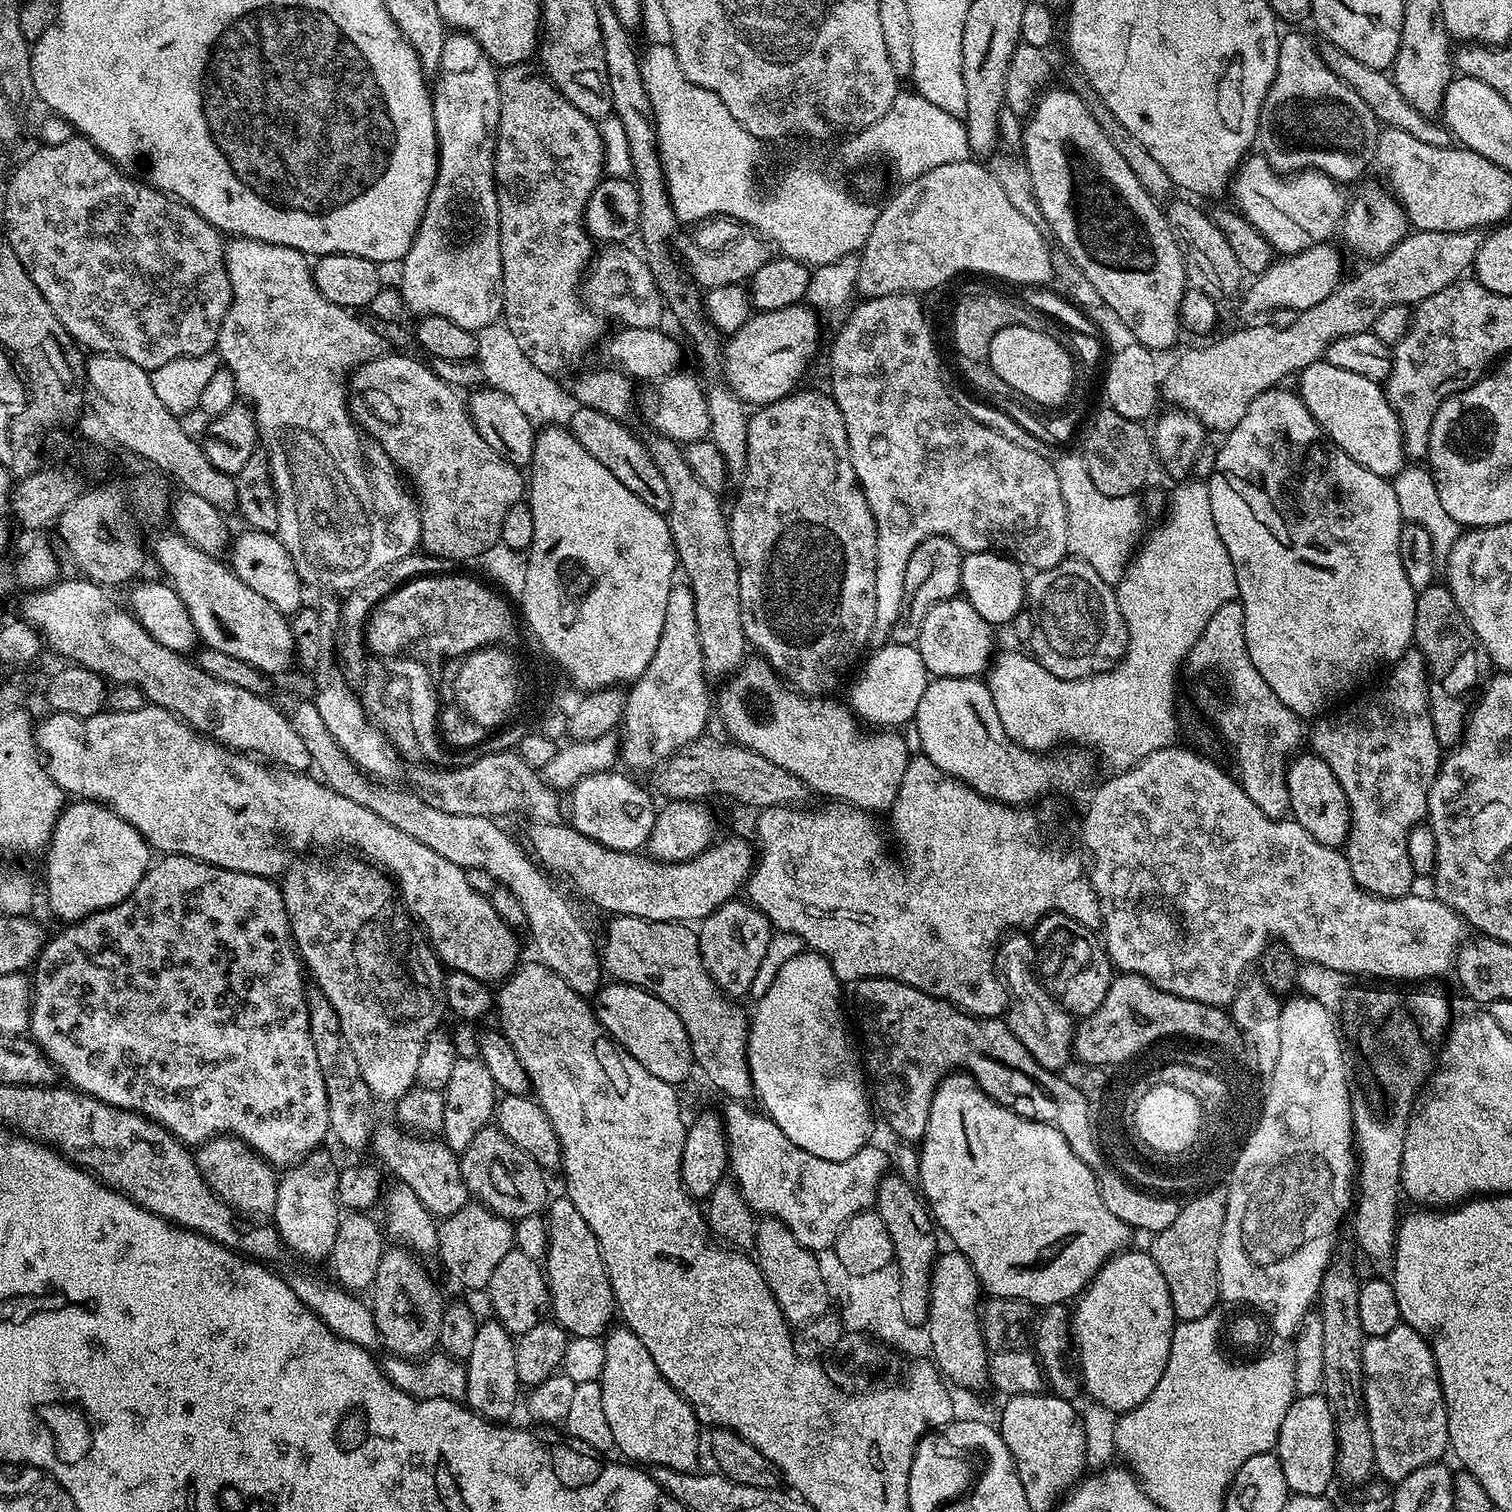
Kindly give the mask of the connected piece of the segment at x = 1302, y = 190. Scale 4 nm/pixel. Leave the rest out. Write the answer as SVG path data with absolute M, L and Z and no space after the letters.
M1263 154L1244 157L1230 181L1230 196L1236 199L1235 207L1270 242L1273 253L1292 256L1315 244L1329 239L1332 227L1346 211L1346 196L1337 181L1324 172L1297 172L1281 174L1270 166Z

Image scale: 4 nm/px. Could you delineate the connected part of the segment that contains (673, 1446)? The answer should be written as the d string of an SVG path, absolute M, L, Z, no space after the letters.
M613 1327L603 1337L606 1362L599 1379L603 1413L613 1434L615 1451L644 1466L695 1473L700 1460L700 1444L702 1448L700 1421L686 1398L662 1378L658 1366L654 1366L654 1358L650 1358L650 1350L642 1346L628 1327L619 1327Z

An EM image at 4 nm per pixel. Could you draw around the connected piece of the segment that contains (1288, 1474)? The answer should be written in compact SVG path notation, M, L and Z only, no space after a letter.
M1300 1394L1292 1401L1290 1410L1286 1410L1286 1419L1282 1421L1282 1430L1276 1439L1274 1452L1280 1457L1289 1493L1323 1496L1329 1491L1327 1488L1336 1476L1336 1435L1332 1411L1322 1394Z

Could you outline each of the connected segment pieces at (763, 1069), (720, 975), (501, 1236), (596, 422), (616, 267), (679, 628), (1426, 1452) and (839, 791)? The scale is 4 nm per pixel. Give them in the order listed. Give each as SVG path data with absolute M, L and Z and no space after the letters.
M811 950L802 951L794 958L790 958L790 962L786 962L786 966L782 966L782 970L778 970L778 974L774 978L774 982L770 982L766 994L755 1001L756 1013L754 1011L751 1013L748 1030L748 1069L752 1075L752 1091L755 1099L757 1101L760 1099L761 1106L765 1108L761 1109L766 1113L768 1119L780 1127L782 1134L786 1134L786 1138L790 1138L790 1142L794 1142L794 1146L802 1146L802 1150L830 1162L842 1162L846 1158L850 1158L850 1154L858 1154L858 1150L862 1150L864 1145L869 1143L868 1131L872 1128L871 1122L868 1121L870 1092L866 1087L866 1072L858 1059L857 1049L855 1052L851 1042L848 1041L848 1028L844 1025L844 1008L840 1005L840 988L842 988L842 981L834 974L827 958L819 956L817 952Z
M733 898L716 908L699 925L699 952L703 964L720 990L730 998L741 998L751 991L754 977L769 950L774 935L772 924L761 911L751 904Z
M469 1202L458 1214L443 1217L436 1229L436 1252L444 1268L468 1288L487 1289L494 1266L514 1248L514 1224L480 1202Z
M580 406L571 420L570 431L575 440L582 442L582 450L586 450L590 458L598 458L598 462L602 462L602 466L606 466L606 470L610 470L610 474L614 474L614 478L618 478L618 482L626 486L626 490L632 491L637 498L642 498L646 506L667 513L670 486L666 486L666 478L662 478L662 470L658 470L649 445L643 444L624 422L593 408Z
M625 241L601 245L589 260L589 266L585 276L581 279L580 293L585 305L591 309L593 315L603 319L616 320L619 325L627 328L650 329L662 324L664 312L666 316L666 301L660 292L660 288L653 278L653 270L647 259Z
M678 582L672 586L667 598L666 619L654 657L625 697L618 740L623 764L625 762L634 770L651 771L678 750L699 739L705 733L703 730L710 710L707 682L693 592L687 583Z
M1401 1322L1385 1336L1365 1339L1362 1366L1364 1401L1368 1407L1379 1479L1399 1482L1414 1474L1414 1470L1437 1463L1450 1445L1446 1402L1431 1344L1418 1330Z
M763 658L745 659L727 677L725 684L728 685L720 692L720 720L735 743L762 754L762 758L774 762L774 766L782 766L782 770L790 770L790 774L799 778L813 793L832 796L828 798L851 804L853 808L860 808L869 814L887 813L891 809L910 759L908 744L899 736L899 731L860 732L858 717L847 703L839 704L836 700L830 700L832 698L807 696L793 690Z

